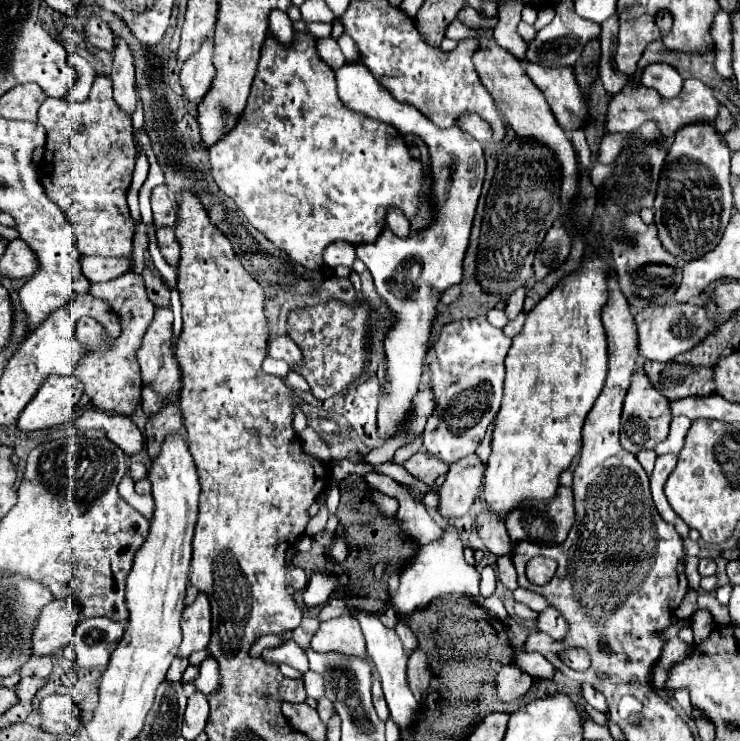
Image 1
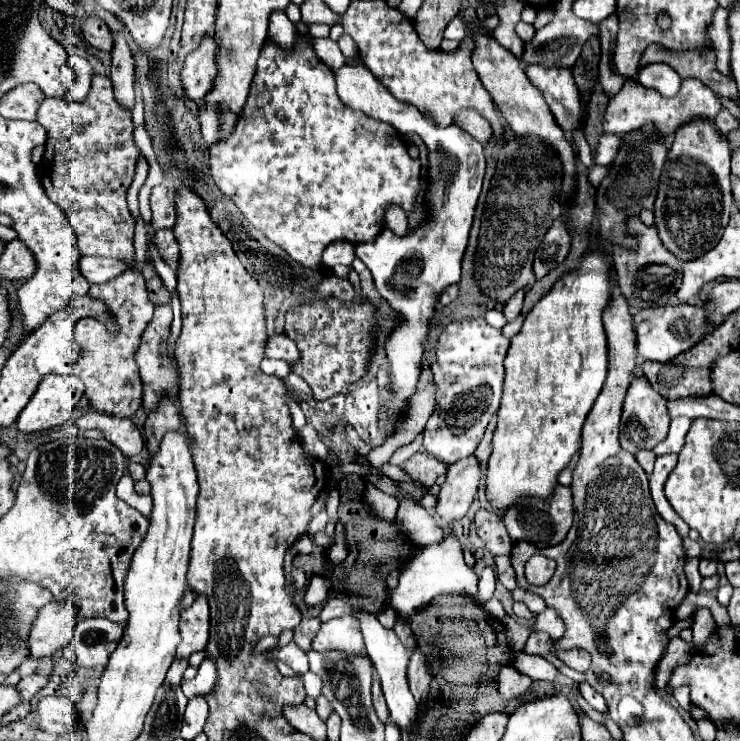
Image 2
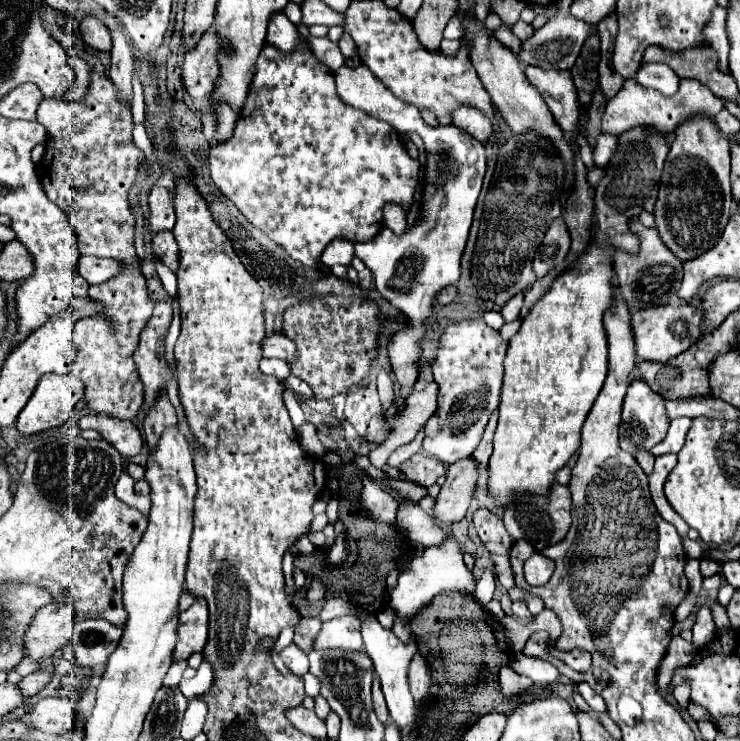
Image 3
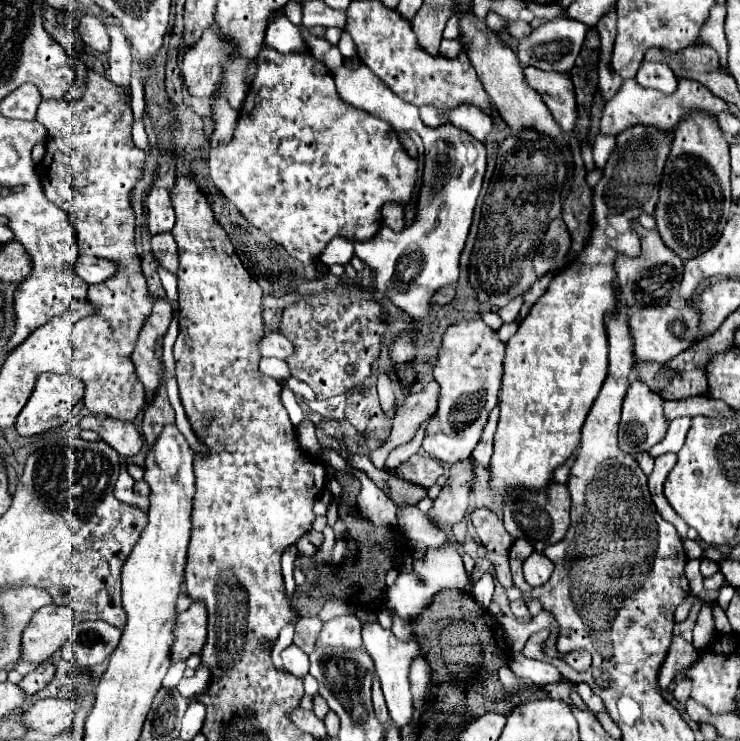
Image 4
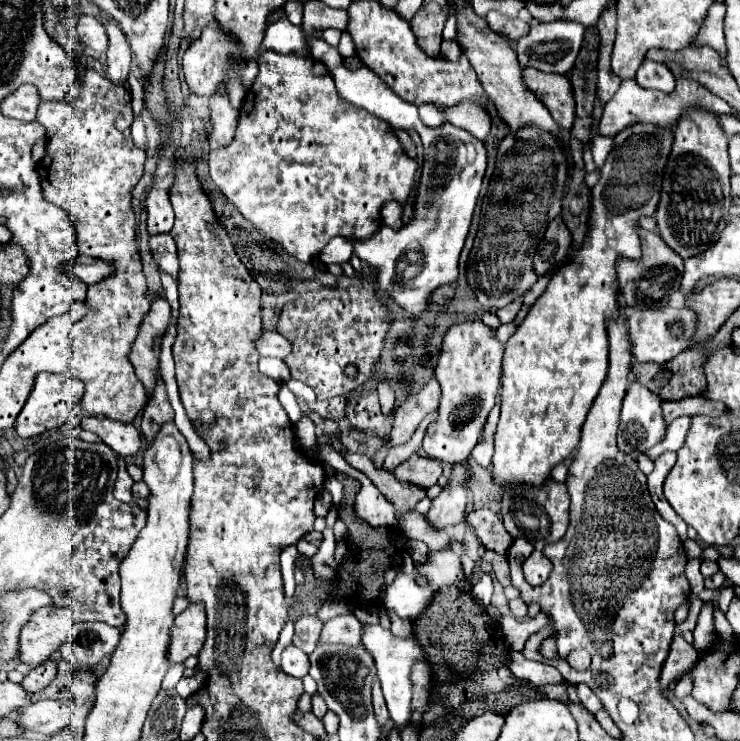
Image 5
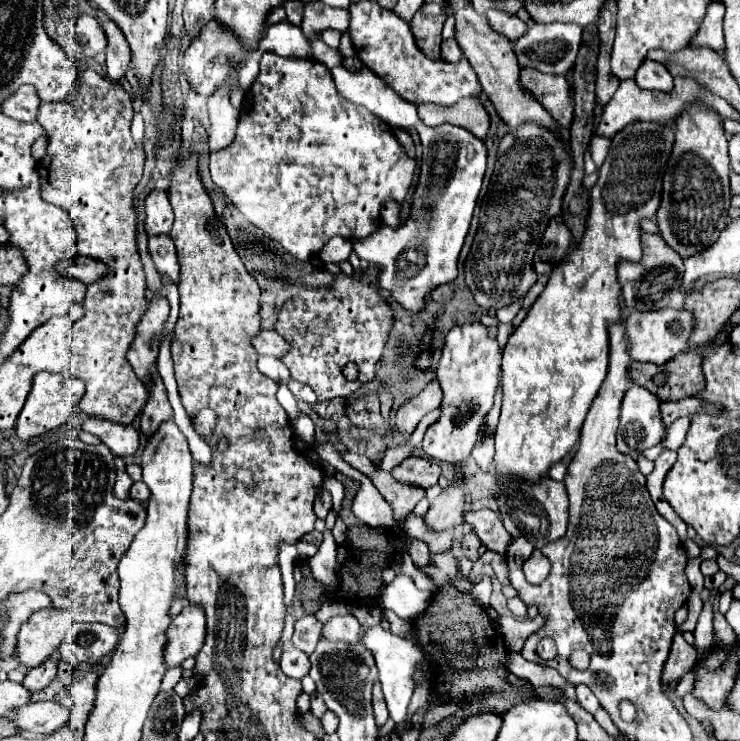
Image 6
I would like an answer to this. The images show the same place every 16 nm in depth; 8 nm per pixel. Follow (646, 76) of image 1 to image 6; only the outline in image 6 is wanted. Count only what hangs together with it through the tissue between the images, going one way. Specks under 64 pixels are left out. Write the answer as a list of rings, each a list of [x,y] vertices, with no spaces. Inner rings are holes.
[[[652,60],[642,62],[642,66],[638,68],[634,80],[640,88],[646,88],[646,90],[670,92],[674,88],[674,78],[668,72],[668,68],[660,62],[652,62]]]

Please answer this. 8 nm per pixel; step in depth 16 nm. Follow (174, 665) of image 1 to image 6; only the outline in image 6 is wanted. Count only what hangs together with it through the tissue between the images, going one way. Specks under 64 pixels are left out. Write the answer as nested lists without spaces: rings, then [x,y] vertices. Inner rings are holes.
[[[180,665],[168,669],[162,680],[160,690],[171,692],[178,681],[182,678],[182,672],[183,668]]]

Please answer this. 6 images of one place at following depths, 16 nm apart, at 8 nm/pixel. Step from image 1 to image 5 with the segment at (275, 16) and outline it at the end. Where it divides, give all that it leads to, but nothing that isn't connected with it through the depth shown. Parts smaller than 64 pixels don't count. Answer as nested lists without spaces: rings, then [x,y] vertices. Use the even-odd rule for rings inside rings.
[[[286,16],[268,24],[260,50],[276,50],[278,54],[310,54],[300,26],[294,26]]]

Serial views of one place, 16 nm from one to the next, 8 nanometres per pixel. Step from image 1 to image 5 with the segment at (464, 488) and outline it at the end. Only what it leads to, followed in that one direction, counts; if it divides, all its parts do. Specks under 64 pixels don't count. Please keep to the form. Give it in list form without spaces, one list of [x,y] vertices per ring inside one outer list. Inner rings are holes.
[[[466,462],[452,466],[452,474],[440,496],[432,502],[430,512],[426,514],[434,528],[448,528],[464,520],[468,506],[468,482],[470,472]]]

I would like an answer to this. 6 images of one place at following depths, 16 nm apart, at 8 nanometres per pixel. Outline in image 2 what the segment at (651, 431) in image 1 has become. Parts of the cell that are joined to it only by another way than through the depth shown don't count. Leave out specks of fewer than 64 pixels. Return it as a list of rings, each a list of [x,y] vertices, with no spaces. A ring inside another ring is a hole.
[[[640,372],[634,374],[626,400],[624,400],[624,410],[622,410],[624,426],[620,430],[620,444],[624,450],[628,450],[632,454],[636,454],[638,450],[652,450],[658,442],[662,442],[666,438],[668,426],[670,426],[670,414],[668,414],[666,402],[668,400],[650,386],[650,382],[644,374],[640,374]]]

